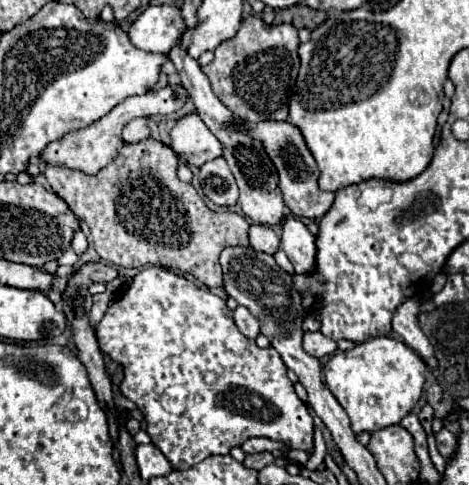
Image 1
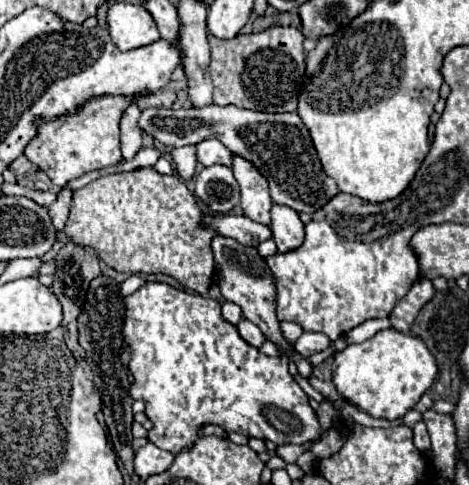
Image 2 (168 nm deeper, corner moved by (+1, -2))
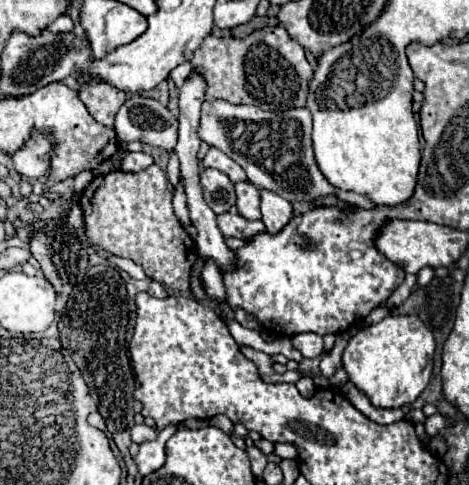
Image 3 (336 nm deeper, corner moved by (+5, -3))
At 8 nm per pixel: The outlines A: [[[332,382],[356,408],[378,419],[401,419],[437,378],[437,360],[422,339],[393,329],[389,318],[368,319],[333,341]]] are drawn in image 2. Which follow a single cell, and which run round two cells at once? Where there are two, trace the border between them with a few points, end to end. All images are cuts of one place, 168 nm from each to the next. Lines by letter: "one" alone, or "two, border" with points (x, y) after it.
A: two, border (390, 327), (378, 330), (361, 342), (350, 343), (335, 352)

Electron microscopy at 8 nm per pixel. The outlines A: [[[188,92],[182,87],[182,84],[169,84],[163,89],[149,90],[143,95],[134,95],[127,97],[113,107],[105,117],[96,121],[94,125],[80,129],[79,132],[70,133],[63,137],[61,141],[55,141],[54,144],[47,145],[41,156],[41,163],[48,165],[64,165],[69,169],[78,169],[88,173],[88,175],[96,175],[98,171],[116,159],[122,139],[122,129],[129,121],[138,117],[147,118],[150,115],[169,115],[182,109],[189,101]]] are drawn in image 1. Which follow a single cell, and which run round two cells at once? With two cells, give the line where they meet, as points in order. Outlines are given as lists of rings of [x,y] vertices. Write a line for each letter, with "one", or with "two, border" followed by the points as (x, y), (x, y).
A: one

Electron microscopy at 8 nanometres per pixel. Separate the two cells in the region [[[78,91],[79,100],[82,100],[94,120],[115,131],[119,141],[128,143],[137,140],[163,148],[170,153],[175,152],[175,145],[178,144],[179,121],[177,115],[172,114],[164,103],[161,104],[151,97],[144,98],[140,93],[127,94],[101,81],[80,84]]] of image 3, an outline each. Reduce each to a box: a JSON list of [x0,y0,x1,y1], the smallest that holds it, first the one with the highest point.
[[78,81,129,131],[115,93,179,152]]

